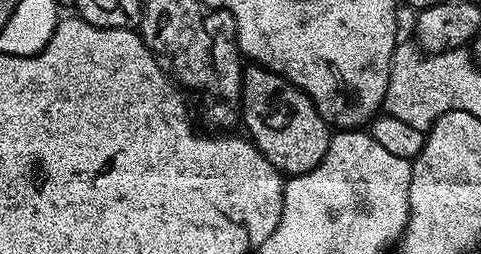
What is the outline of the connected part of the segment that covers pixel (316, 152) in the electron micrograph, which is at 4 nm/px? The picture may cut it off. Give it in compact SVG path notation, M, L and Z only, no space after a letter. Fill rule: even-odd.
M251 63L243 67L240 120L246 123L245 131L260 154L264 154L264 158L268 158L268 162L272 162L272 166L276 166L283 177L316 170L324 154L328 154L332 128L318 113L312 98L308 98L308 94L301 92L291 80L276 75L261 64Z

